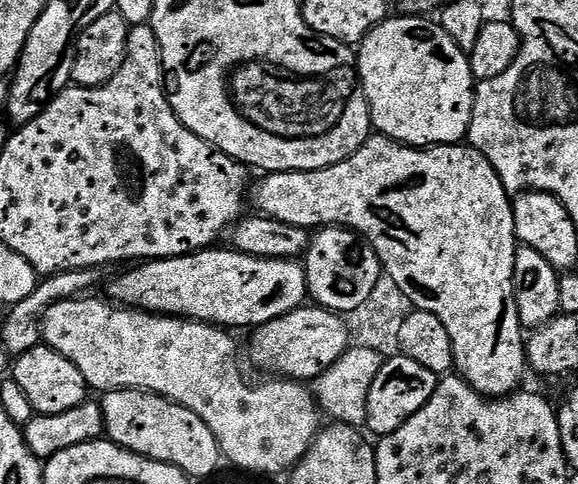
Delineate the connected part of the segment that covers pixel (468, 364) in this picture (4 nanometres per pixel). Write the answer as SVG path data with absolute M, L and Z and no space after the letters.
M369 136L362 144L362 148L358 148L358 152L354 152L354 156L350 156L330 168L272 172L261 178L264 179L261 180L260 187L256 190L256 202L260 205L259 213L261 215L305 228L346 226L350 230L355 230L367 245L372 246L378 256L383 273L390 280L394 280L394 284L398 284L398 288L402 288L402 292L410 299L413 307L438 316L438 320L442 320L442 324L446 324L446 332L450 332L450 340L454 348L455 373L465 382L469 382L479 394L484 395L485 398L507 398L521 389L520 381L524 378L524 370L526 371L526 330L520 325L516 289L514 288L514 264L516 263L518 239L512 215L513 199L502 184L502 180L498 180L498 172L494 172L490 160L486 160L486 156L482 156L467 144L413 148L404 146L393 138Z

